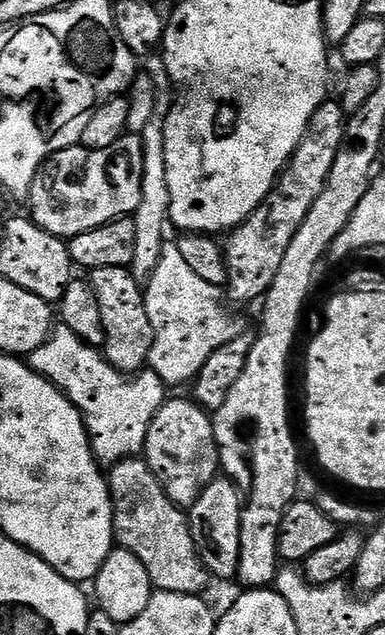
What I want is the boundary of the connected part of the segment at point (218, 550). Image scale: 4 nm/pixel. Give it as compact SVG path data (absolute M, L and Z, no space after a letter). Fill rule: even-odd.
M221 479L208 485L200 498L190 508L189 520L193 539L196 542L201 560L217 580L237 576L241 556L241 512L243 497L233 481Z

